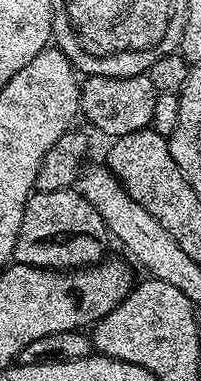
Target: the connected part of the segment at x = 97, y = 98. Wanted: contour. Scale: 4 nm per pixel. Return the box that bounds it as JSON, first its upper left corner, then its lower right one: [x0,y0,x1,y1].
[80,73,158,138]

